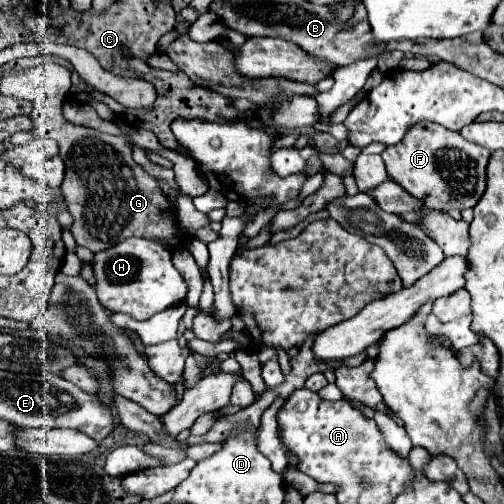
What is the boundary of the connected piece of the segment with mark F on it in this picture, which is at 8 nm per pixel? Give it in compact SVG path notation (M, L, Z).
M419 122L411 126L405 138L381 152L387 174L411 196L421 198L427 208L449 212L453 208L473 208L485 190L485 166L491 152L483 146L467 142L459 132L445 130L435 122Z

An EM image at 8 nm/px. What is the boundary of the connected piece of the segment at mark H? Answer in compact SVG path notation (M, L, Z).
M127 238L109 250L99 250L93 254L91 268L101 306L111 314L129 314L133 320L149 320L157 312L181 304L187 294L181 274L171 264L171 252L155 240Z

